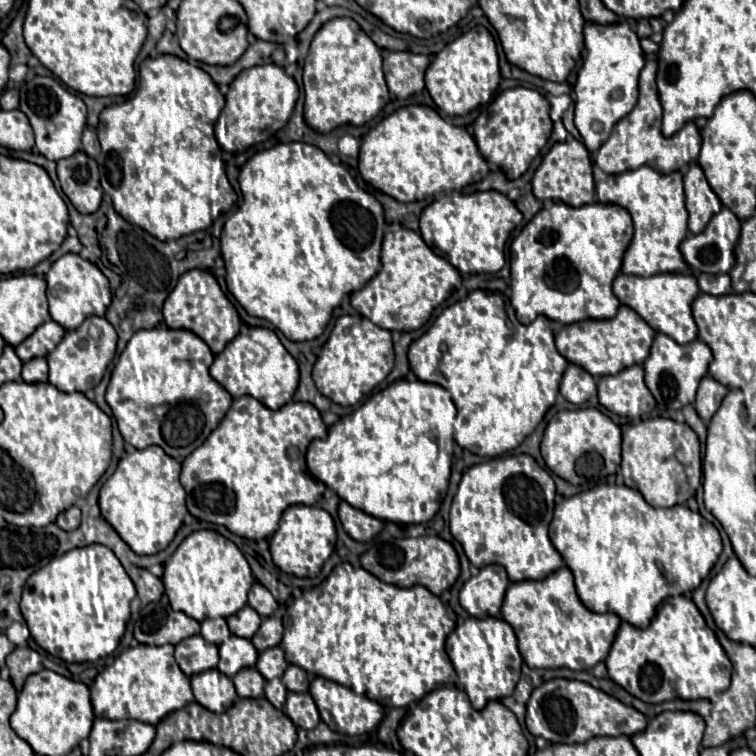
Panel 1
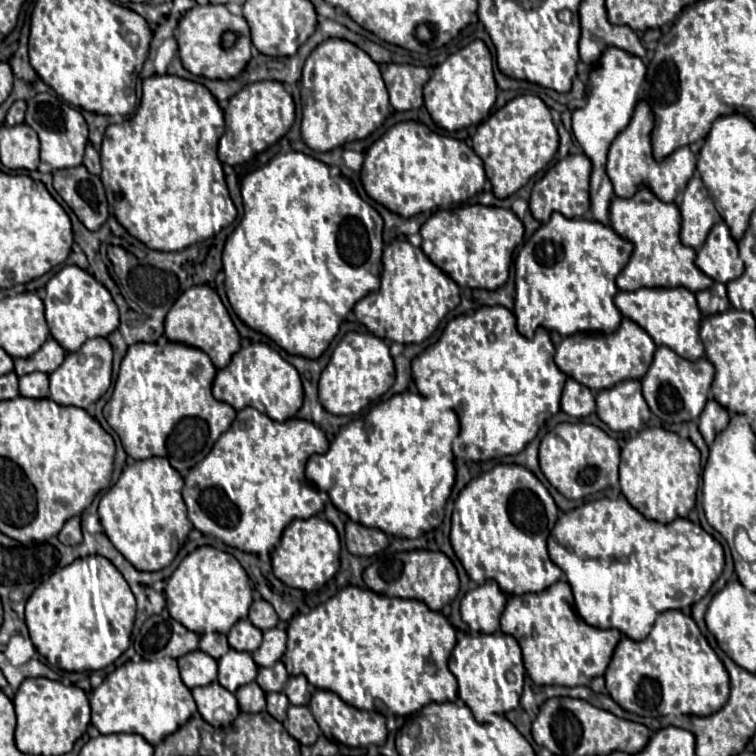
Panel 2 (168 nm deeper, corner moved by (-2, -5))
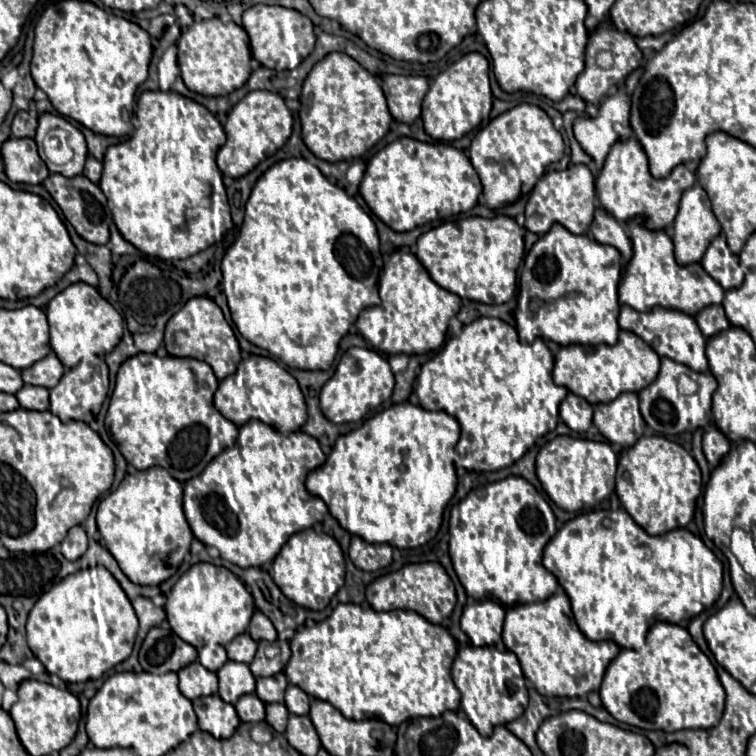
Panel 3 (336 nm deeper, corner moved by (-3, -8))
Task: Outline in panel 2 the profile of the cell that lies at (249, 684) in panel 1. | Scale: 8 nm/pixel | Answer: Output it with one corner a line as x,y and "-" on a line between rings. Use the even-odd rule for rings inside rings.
256,681
242,685
234,695
238,697
238,705
244,713
260,713
266,707
266,693
260,689

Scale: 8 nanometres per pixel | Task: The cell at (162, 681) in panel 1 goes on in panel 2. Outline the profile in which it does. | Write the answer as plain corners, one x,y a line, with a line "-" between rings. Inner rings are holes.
164,657
160,661
142,659
120,665
92,691
90,709
92,725
100,733
138,733
156,745
196,713
196,703
190,689
180,679
176,659

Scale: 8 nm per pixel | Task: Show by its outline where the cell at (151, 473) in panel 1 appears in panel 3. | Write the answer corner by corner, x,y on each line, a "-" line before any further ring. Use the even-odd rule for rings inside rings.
165,468
127,474
125,480
99,502
97,530
123,574
139,586
159,586
171,578
189,552
193,532
183,514
183,486

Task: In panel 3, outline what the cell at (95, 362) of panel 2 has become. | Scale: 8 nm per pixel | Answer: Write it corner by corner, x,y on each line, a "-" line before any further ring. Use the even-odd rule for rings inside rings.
95,356
91,362
81,362
79,366
67,370
59,384
51,388
51,412
61,422
85,422
89,424
101,410
101,404
109,390
109,370
103,358

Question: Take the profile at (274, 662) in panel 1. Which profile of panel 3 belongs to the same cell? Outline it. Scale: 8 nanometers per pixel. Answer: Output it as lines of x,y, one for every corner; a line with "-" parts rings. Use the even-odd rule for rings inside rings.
279,672
279,676
259,678
259,680
257,680
257,690
255,690
255,694
257,694
263,702
273,704
273,702
283,702
285,688
287,688
287,678
285,678
283,672

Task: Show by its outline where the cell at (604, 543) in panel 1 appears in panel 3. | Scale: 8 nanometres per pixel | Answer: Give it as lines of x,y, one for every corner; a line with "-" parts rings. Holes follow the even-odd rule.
599,510
579,514
569,520
547,544
543,566
557,578
569,596
571,610
579,630
593,642
611,640
621,648
639,650
645,644
647,630
655,622
685,626
689,620
711,608
723,590
723,566
701,538
687,528
671,530
663,536
649,536
633,518
621,510

